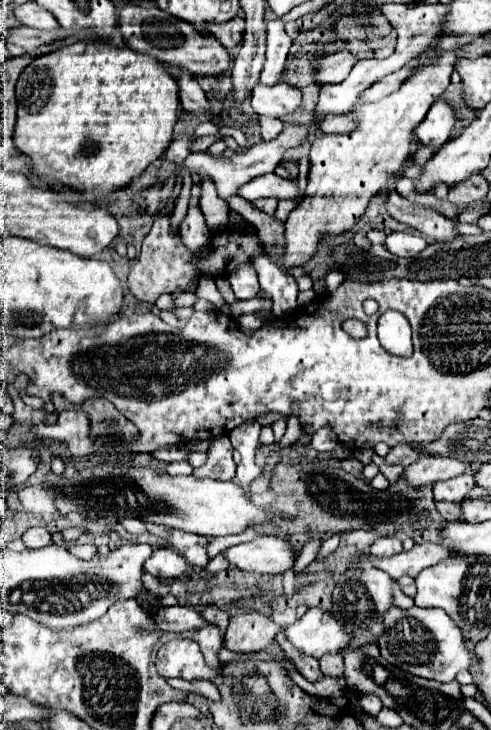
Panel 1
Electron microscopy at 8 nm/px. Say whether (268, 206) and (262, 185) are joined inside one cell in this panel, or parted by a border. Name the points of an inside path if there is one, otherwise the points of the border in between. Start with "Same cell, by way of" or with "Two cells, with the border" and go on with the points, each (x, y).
Two cells, with the border (250, 201), (258, 200), (259, 198), (264, 197), (275, 197), (280, 200)

